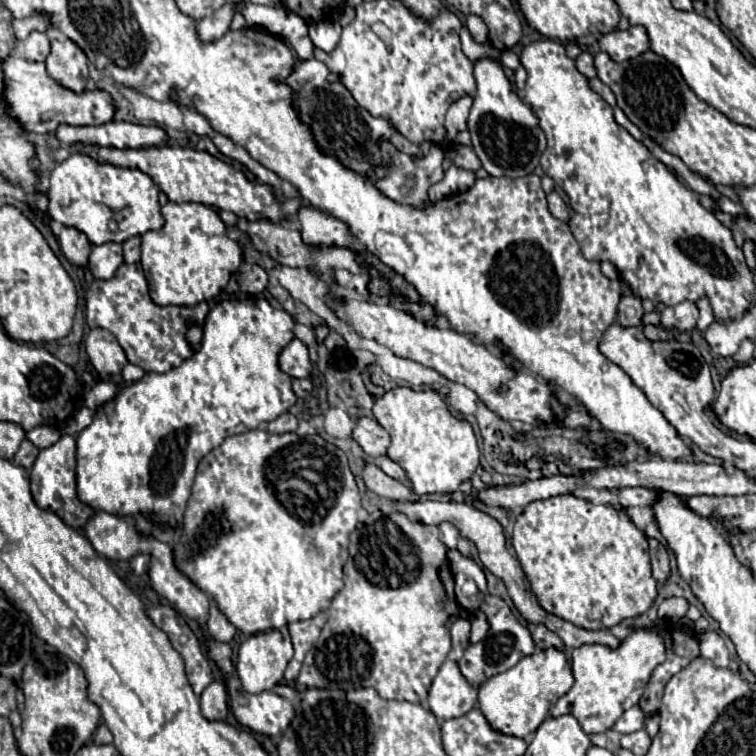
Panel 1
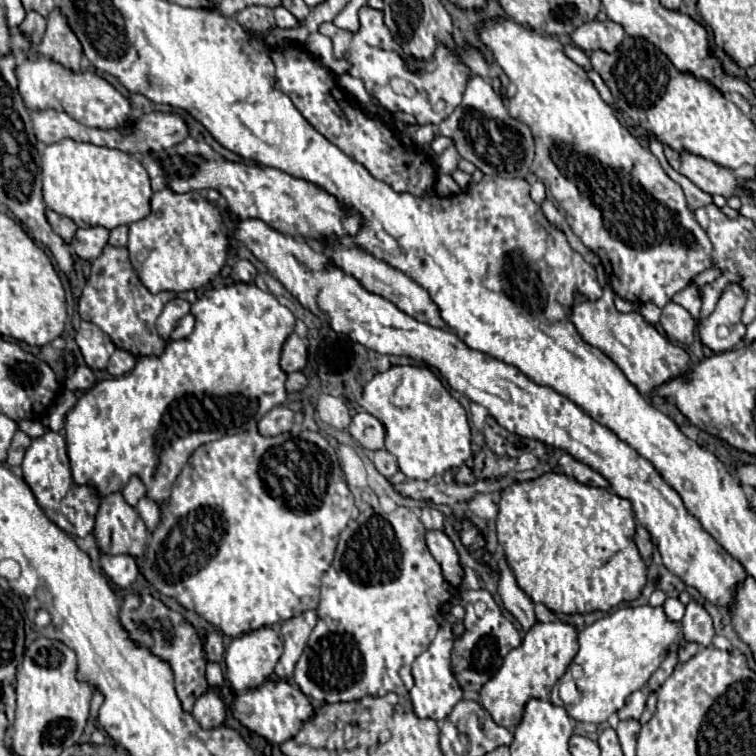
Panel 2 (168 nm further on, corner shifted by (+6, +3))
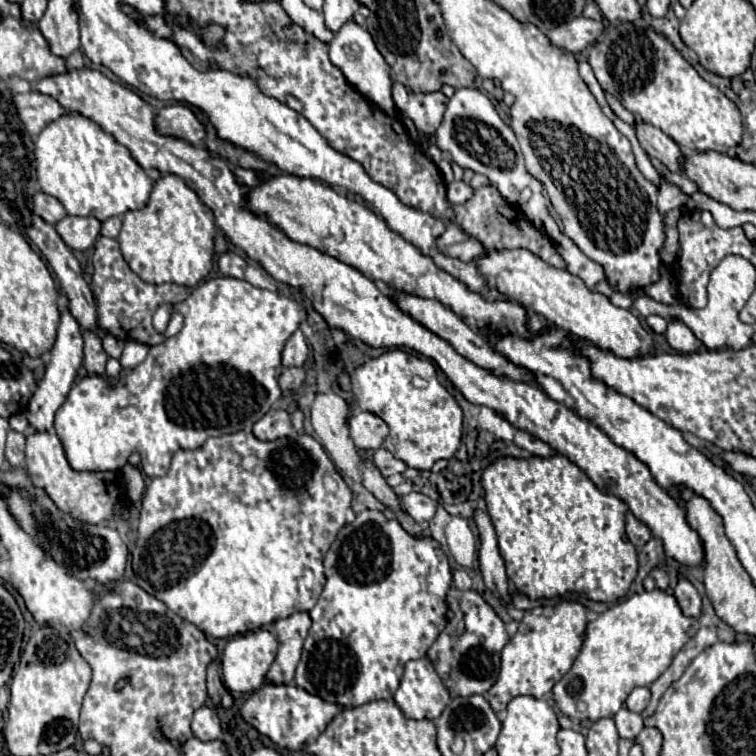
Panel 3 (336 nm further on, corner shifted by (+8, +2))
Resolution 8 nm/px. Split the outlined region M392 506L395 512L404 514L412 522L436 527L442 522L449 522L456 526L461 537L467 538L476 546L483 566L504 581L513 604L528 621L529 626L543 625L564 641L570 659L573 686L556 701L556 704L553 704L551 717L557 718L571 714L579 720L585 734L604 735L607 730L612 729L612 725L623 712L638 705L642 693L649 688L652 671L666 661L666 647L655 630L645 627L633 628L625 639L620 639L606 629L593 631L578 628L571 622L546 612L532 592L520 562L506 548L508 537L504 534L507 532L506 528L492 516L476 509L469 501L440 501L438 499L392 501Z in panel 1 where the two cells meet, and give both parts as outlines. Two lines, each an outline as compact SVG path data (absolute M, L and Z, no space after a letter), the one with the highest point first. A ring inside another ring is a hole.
M438 499L432 500L417 500L417 501L392 501L392 506L395 512L402 513L409 518L412 522L419 522L420 524L427 524L430 526L440 526L442 522L452 523L460 531L461 537L467 538L476 546L479 553L479 559L483 566L487 568L489 572L492 572L497 578L501 578L504 581L506 589L510 598L515 604L518 612L522 614L523 618L528 621L529 626L543 625L549 628L551 632L555 632L557 636L564 641L567 652L571 649L579 648L584 644L600 644L607 648L616 649L619 644L623 642L623 639L614 636L612 632L604 630L586 630L585 628L578 628L571 622L561 620L558 616L546 612L542 606L539 605L538 599L532 592L530 582L526 578L524 569L515 558L513 553L510 553L506 548L507 532L506 528L502 527L499 522L492 516L488 516L480 509L476 509L475 506L469 501L440 501Z
M648 628L630 629L618 648L600 644L584 644L568 652L573 686L551 707L551 717L571 714L579 720L584 733L604 735L618 718L632 706L638 705L644 690L649 688L651 674L666 661L666 647L657 632Z

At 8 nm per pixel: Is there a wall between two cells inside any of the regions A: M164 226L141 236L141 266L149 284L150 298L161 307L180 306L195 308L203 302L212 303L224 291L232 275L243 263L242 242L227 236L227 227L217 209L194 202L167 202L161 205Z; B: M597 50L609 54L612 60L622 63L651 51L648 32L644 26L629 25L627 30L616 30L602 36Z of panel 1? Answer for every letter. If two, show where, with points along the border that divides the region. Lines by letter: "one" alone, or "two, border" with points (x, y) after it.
A: one
B: one

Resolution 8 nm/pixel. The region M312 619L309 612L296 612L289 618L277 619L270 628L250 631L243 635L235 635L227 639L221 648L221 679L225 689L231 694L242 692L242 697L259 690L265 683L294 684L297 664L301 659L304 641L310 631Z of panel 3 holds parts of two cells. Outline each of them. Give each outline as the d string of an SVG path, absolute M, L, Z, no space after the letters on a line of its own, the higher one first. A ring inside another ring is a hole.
M296 612L289 618L273 622L271 630L277 636L279 647L276 659L266 674L267 683L294 684L296 667L301 659L310 625L312 619L309 612Z
M270 628L250 631L227 639L223 646L226 648L224 648L224 652L221 648L218 661L221 663L220 673L225 689L234 695L237 695L236 692L242 692L244 694L242 697L259 690L266 682L266 674L270 665L276 659L279 642L275 633Z

